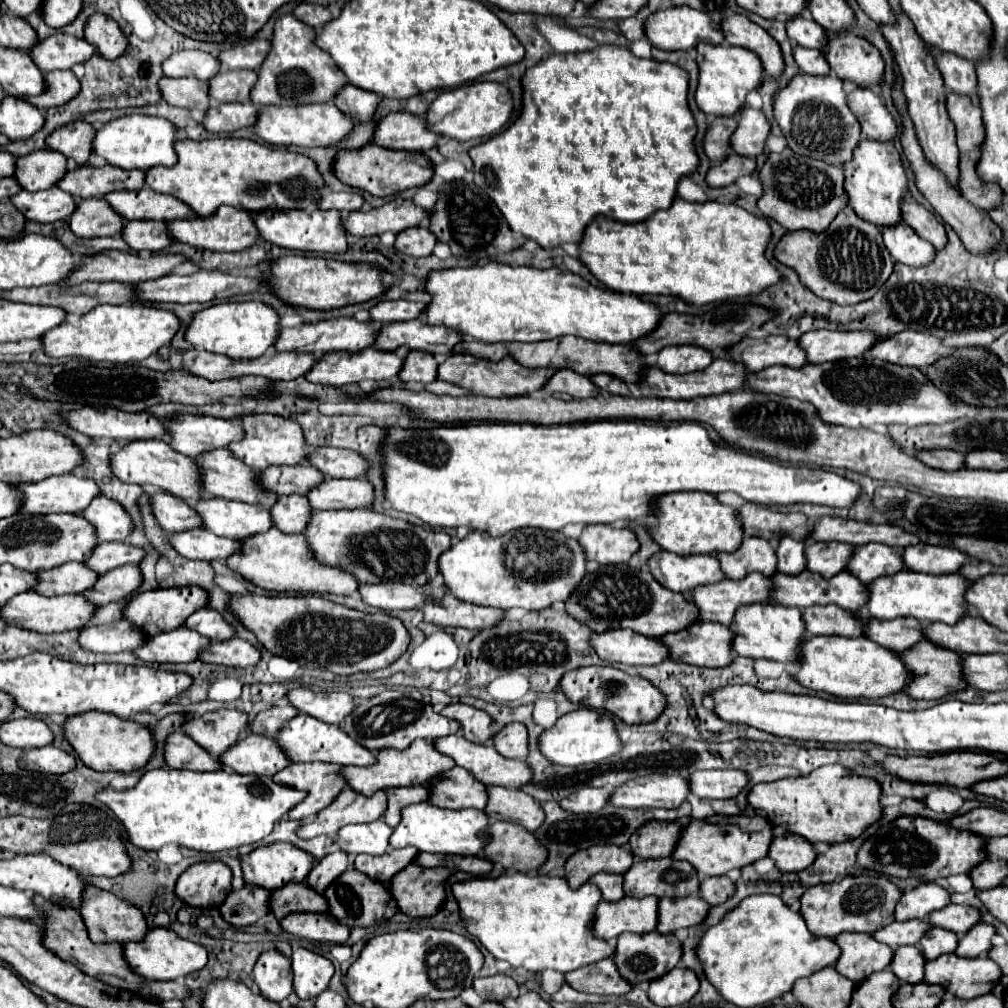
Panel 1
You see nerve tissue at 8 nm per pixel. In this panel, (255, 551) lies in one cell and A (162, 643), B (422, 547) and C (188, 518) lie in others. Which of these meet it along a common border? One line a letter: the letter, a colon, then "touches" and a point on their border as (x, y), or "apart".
A: apart
B: touches (329, 563)
C: apart

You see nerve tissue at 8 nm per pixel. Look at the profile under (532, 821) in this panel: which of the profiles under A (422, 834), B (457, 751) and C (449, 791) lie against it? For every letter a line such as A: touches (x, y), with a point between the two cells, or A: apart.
A: touches (486, 815)
B: touches (502, 786)
C: touches (486, 797)

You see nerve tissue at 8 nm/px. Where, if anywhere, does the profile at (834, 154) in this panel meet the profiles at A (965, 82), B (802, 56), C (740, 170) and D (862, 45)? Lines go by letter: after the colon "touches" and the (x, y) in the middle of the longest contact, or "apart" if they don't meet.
A: apart
B: touches (813, 74)
C: apart
D: touches (840, 78)

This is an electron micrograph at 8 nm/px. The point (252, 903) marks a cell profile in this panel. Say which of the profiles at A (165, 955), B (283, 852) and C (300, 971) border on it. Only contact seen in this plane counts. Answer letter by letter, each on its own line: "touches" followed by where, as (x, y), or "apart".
A: apart
B: touches (258, 886)
C: apart

